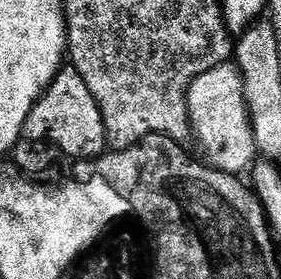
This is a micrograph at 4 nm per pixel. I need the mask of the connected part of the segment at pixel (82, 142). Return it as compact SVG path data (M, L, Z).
M71 66L61 67L52 84L43 92L24 123L23 135L29 140L45 140L52 144L60 140L57 153L73 156L76 160L95 161L105 155L107 134L98 102L87 89L78 70Z

